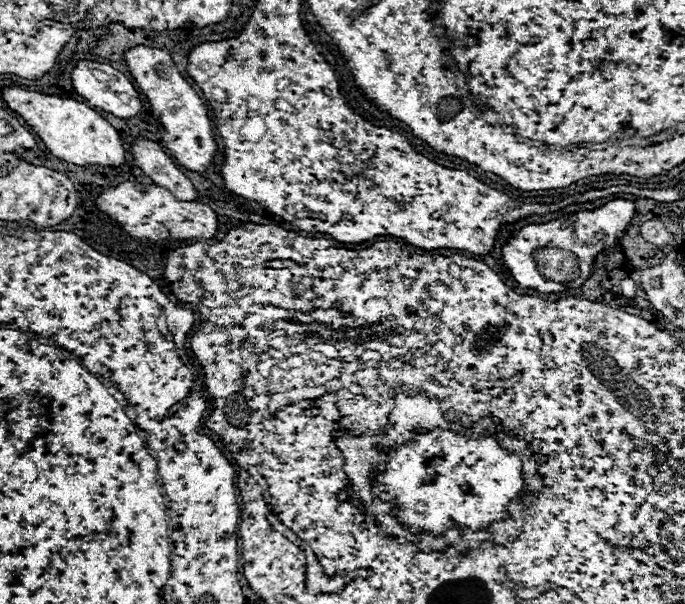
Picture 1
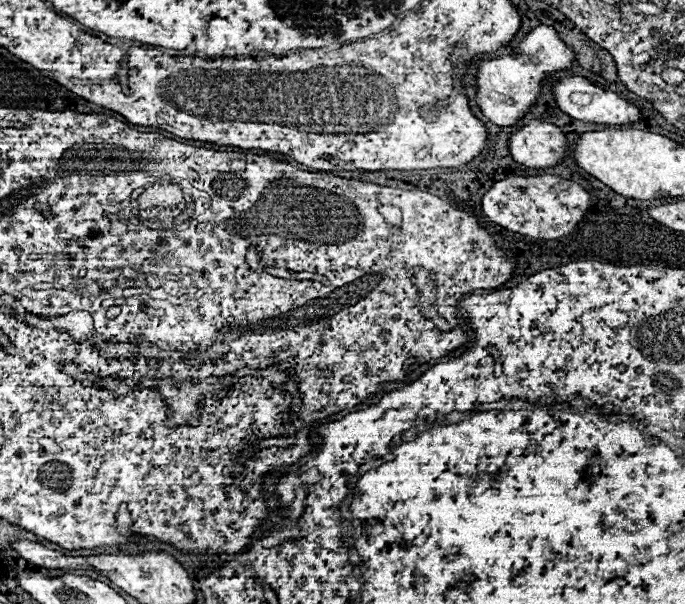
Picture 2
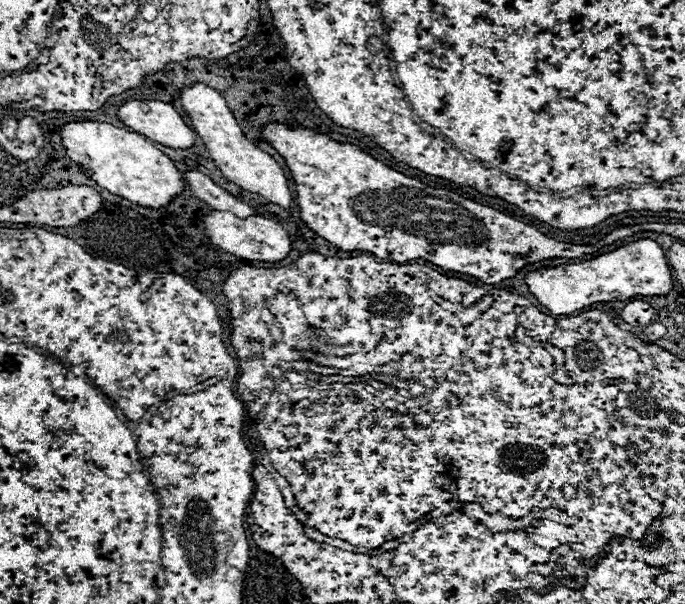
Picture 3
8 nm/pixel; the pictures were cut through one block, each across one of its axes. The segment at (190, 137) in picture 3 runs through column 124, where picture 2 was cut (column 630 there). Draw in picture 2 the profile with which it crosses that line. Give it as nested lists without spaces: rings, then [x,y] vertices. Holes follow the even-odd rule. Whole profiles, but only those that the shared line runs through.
[[[568,76],[562,78],[558,82],[554,82],[552,92],[556,96],[556,104],[562,112],[566,112],[568,116],[582,120],[582,122],[592,122],[592,124],[606,124],[606,126],[624,126],[624,124],[634,124],[642,120],[640,108],[622,100],[618,94],[614,92],[606,92],[598,86],[594,86],[588,78],[584,76]]]

